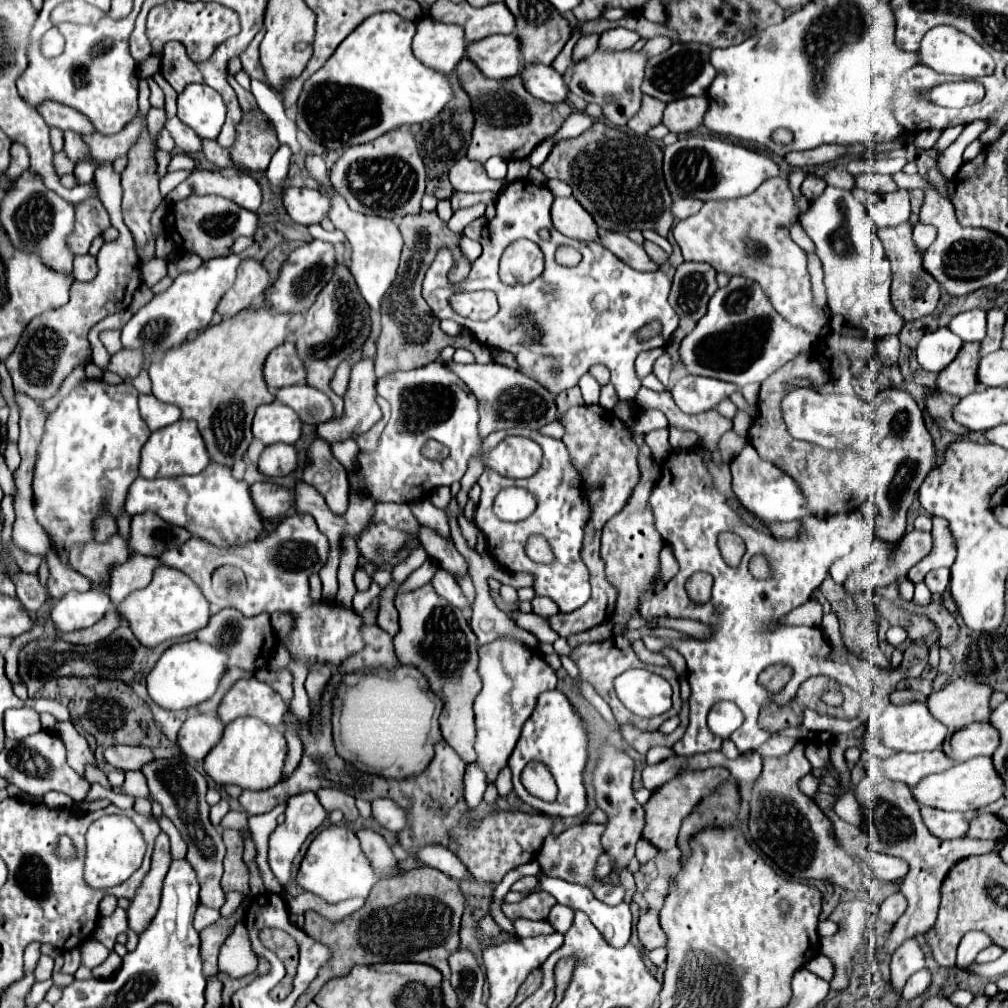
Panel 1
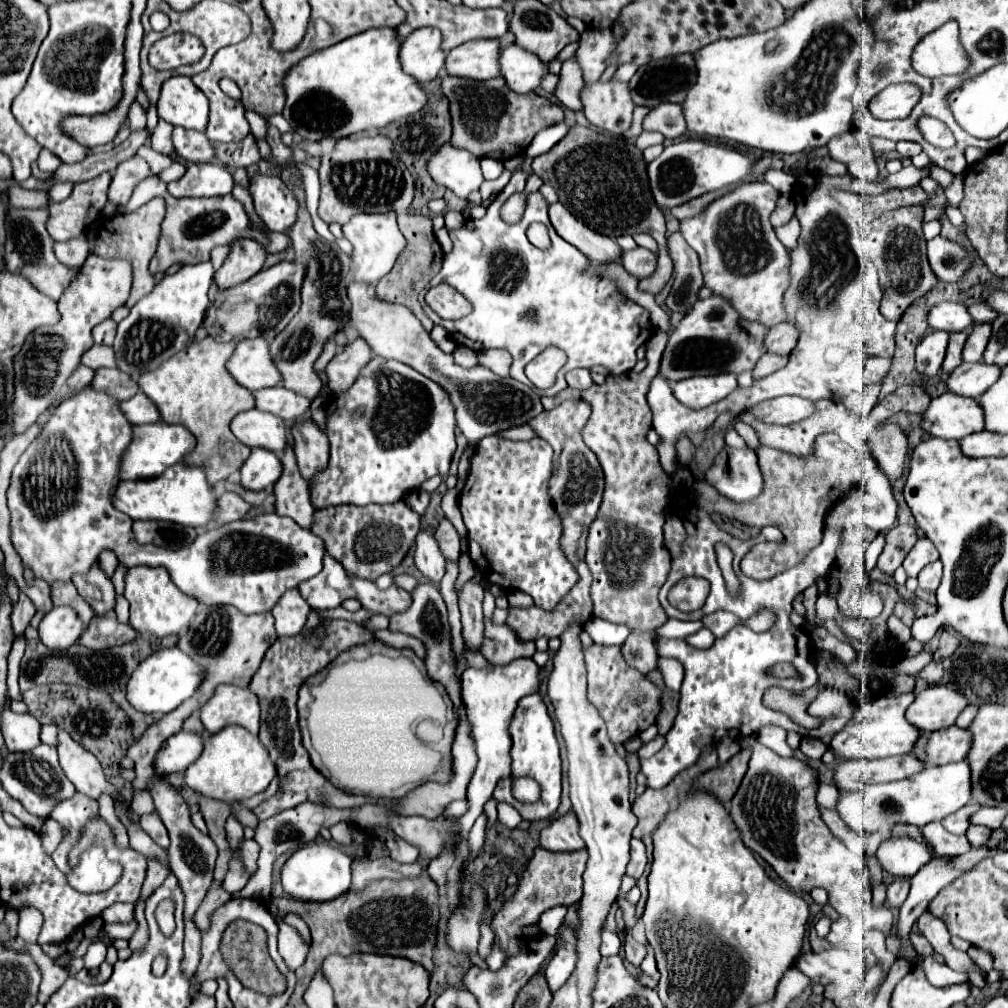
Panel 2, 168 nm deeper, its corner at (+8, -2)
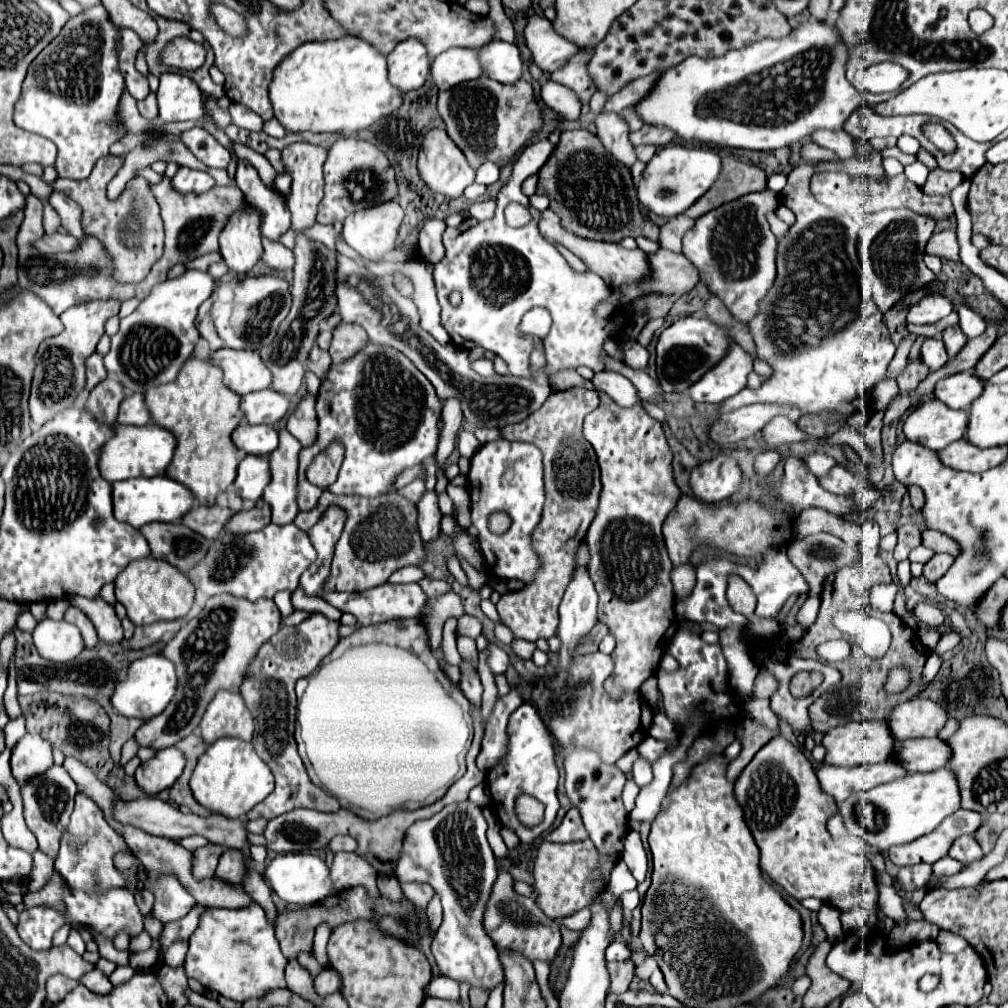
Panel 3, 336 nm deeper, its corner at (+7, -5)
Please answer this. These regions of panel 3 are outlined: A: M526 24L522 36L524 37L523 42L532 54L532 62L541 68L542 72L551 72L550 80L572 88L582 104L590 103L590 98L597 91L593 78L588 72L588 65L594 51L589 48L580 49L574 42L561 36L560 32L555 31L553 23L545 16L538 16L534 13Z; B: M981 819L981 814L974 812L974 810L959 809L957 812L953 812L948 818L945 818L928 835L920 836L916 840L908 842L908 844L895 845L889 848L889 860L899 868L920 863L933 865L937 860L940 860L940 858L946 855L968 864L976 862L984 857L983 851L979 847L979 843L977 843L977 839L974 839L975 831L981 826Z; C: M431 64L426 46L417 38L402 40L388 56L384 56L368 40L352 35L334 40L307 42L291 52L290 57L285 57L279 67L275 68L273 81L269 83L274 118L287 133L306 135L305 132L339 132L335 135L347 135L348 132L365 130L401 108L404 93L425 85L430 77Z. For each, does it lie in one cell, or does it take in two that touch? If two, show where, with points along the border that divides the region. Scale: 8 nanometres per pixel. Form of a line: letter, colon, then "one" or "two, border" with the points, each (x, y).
A: two, border (580, 49), (565, 62), (551, 73)
B: two, border (973, 835), (959, 835), (950, 844), (947, 851), (948, 854)
C: two, border (386, 56), (388, 80), (404, 92)

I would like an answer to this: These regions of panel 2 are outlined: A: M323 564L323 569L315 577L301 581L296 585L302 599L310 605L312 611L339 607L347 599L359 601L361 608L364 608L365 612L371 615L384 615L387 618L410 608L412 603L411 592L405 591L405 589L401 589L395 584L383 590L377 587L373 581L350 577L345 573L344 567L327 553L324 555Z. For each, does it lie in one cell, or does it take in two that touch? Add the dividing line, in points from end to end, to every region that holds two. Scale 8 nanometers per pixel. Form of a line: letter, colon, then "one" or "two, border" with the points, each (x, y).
A: one

